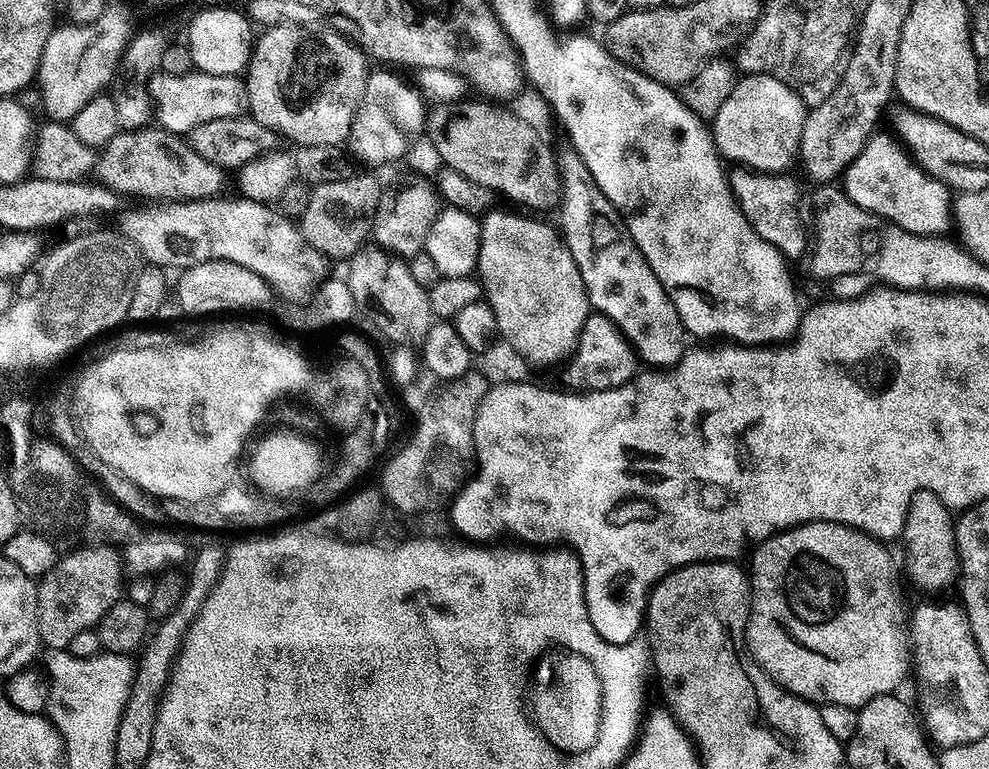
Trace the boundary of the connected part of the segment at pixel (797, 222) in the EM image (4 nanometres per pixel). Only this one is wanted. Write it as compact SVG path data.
M736 170L736 173L731 173L730 183L732 186L732 192L736 196L736 204L742 210L742 214L748 221L750 222L750 226L758 233L761 238L763 238L766 242L770 242L770 246L774 246L779 250L782 255L787 258L789 261L795 262L796 259L799 258L800 255L803 257L805 253L809 251L810 248L810 236L806 231L806 220L800 217L800 188L795 184L794 181L791 180L791 175L788 174L763 174L757 173L751 170Z

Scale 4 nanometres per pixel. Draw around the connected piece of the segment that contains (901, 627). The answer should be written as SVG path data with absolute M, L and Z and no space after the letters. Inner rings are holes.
M812 520L809 524L797 524L795 528L786 528L777 531L775 536L771 536L768 540L761 540L759 544L755 545L754 551L756 552L752 556L752 572L750 568L750 603L748 606L748 629L744 635L746 641L747 651L752 651L752 656L756 659L755 667L759 669L765 676L769 676L770 679L779 684L781 688L785 688L786 691L792 692L796 696L801 696L804 700L810 700L813 704L819 706L821 704L837 704L838 706L850 706L854 709L863 708L866 702L870 702L874 698L879 696L887 696L897 691L896 687L904 680L904 675L910 672L910 636L906 631L906 608L904 612L904 600L900 597L900 584L896 581L896 568L892 565L892 556L887 552L885 545L881 541L876 540L872 536L868 536L865 532L860 532L856 528L851 528L845 524L839 524L838 522L830 522L829 520Z

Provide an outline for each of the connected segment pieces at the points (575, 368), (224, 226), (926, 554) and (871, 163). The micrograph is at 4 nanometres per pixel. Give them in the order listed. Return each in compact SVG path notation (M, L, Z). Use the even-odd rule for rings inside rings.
M589 314L582 326L580 336L572 355L567 357L564 368L565 389L579 392L601 392L622 386L626 381L637 375L638 357L624 335L610 322L610 318L599 314Z
M186 200L183 202L164 202L159 206L152 206L149 212L132 212L124 220L123 231L132 241L137 253L144 256L149 265L165 270L183 270L201 264L207 260L229 260L238 262L238 266L246 266L246 270L254 270L254 274L261 276L267 282L273 293L278 292L290 302L304 302L316 292L318 287L327 279L329 257L323 256L300 233L299 227L283 212L272 204L259 204L257 200Z
M916 492L912 495L912 501L908 507L908 513L904 519L904 534L902 545L908 555L908 568L916 579L920 588L925 588L925 593L932 594L935 588L944 588L948 583L955 581L958 576L958 561L956 558L956 525L950 509L941 502L932 492Z
M883 130L877 131L866 142L864 149L850 162L842 173L842 191L862 210L866 210L881 221L889 220L901 232L918 234L919 236L943 237L954 228L954 196L947 184L931 176L927 168L914 159L913 153L895 135L891 136Z

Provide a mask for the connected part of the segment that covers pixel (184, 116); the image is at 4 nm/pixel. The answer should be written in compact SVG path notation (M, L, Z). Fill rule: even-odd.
M193 70L181 76L160 72L149 80L148 94L152 99L155 123L167 132L177 134L191 134L198 126L202 126L202 122L214 122L214 118L234 118L241 115L246 108L246 84L240 76L219 76L199 70Z

